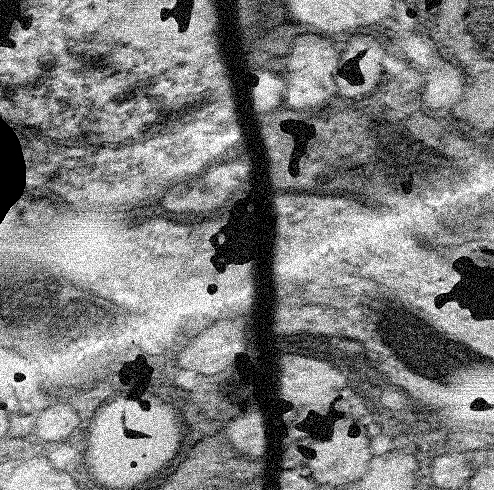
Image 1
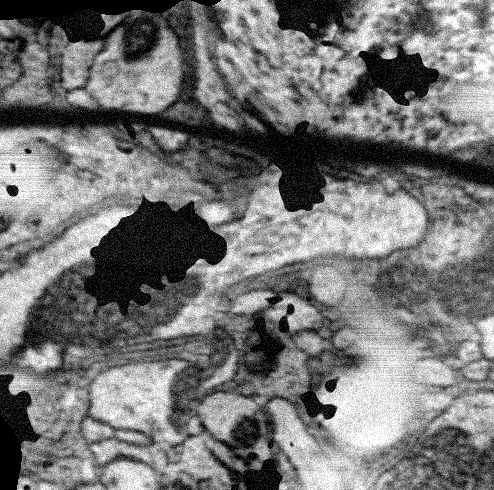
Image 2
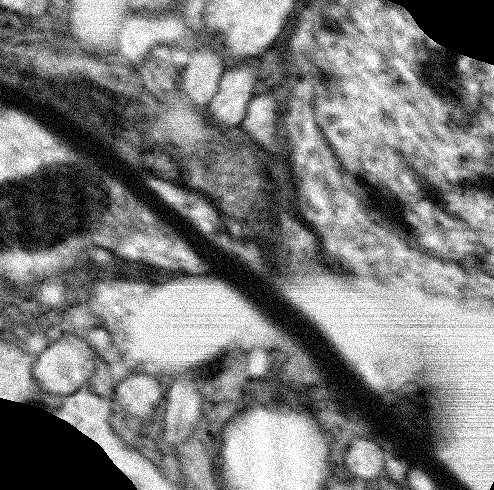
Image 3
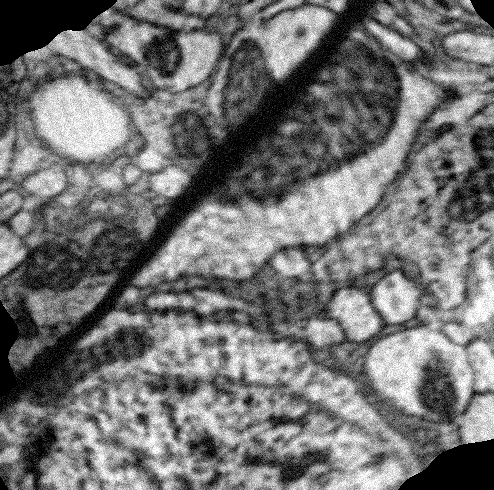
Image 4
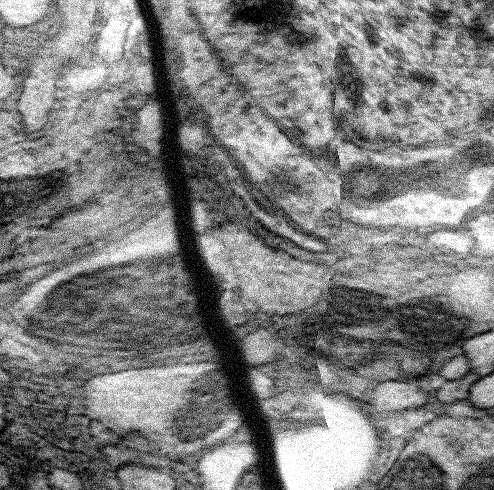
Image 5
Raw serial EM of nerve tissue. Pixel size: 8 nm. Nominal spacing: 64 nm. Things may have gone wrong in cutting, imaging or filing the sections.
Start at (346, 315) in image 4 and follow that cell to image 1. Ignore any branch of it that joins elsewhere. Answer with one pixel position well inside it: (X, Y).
(313, 59)

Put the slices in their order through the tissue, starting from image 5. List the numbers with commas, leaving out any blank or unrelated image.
5, 4, 2, 3, 1

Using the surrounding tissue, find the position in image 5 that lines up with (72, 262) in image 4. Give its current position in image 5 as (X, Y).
(420, 316)

